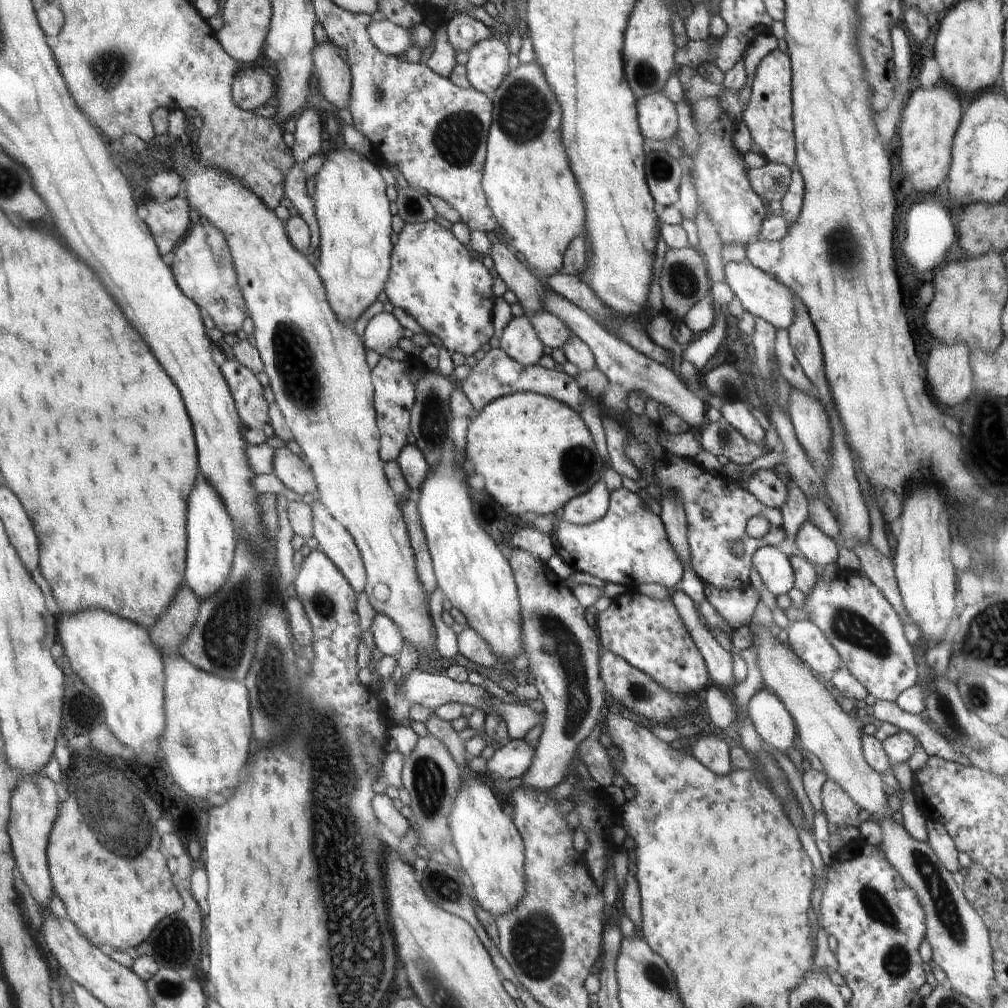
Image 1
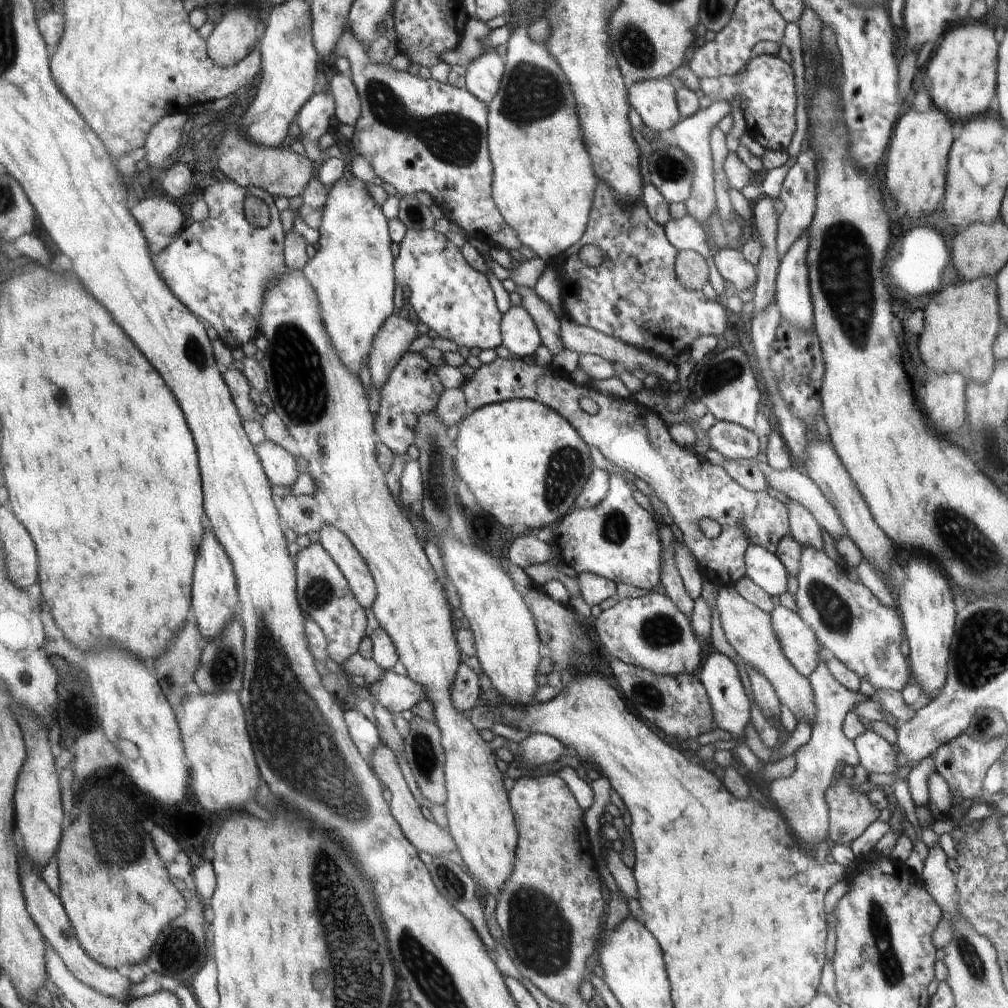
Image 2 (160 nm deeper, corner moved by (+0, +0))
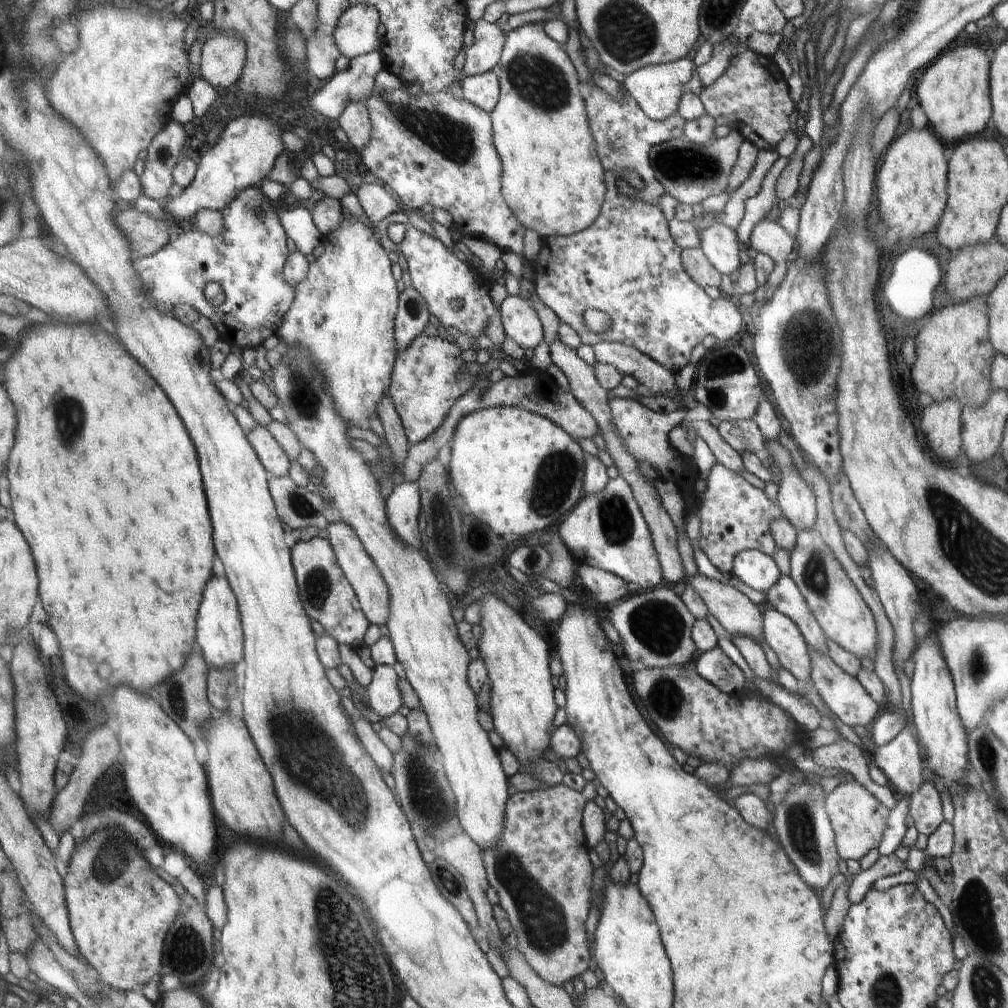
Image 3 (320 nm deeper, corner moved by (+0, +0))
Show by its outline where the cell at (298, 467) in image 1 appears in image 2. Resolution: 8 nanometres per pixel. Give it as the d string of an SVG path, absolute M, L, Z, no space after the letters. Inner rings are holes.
M266 439L258 444L258 455L261 456L262 467L265 468L266 475L274 486L292 488L300 475L300 470L290 452Z

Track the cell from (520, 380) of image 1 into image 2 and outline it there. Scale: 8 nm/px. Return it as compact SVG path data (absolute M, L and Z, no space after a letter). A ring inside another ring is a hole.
M496 358L490 364L482 364L477 372L464 381L461 387L466 398L468 408L474 411L482 409L484 406L513 400L527 399L540 402L544 406L550 406L558 414L564 416L576 430L581 438L589 446L597 448L608 460L610 465L619 466L622 470L634 474L637 478L644 480L646 486L652 489L652 495L660 499L666 505L672 520L682 531L683 539L688 546L688 550L694 554L697 564L703 573L706 573L710 580L718 584L725 585L730 582L736 583L740 578L746 576L745 552L750 545L765 547L766 550L774 552L781 544L782 538L790 536L789 509L780 500L770 496L767 492L748 492L736 480L732 479L728 472L720 466L714 466L705 458L698 457L695 453L686 448L681 448L669 434L669 427L662 422L655 410L638 406L631 399L613 398L598 392L594 387L577 385L570 381L560 371L552 366L544 367L530 359L513 360L510 358ZM588 398L598 404L596 414L588 414L580 406L580 400ZM708 516L720 524L721 533L716 538L708 538L700 529L698 522L701 518Z

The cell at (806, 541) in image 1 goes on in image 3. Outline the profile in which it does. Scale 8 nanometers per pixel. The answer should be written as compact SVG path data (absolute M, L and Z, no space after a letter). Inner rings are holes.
M766 441L770 461L779 485L776 504L782 514L795 526L798 532L812 529L817 520L817 497L810 486L802 480L790 454L782 448L780 441Z

